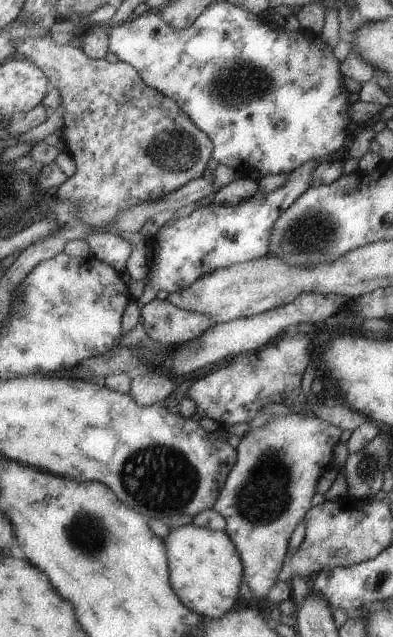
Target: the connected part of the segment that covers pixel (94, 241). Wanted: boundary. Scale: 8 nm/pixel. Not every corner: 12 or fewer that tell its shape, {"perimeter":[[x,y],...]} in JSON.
{"perimeter":[[119,234],[86,236],[89,257],[121,274],[134,248]]}

